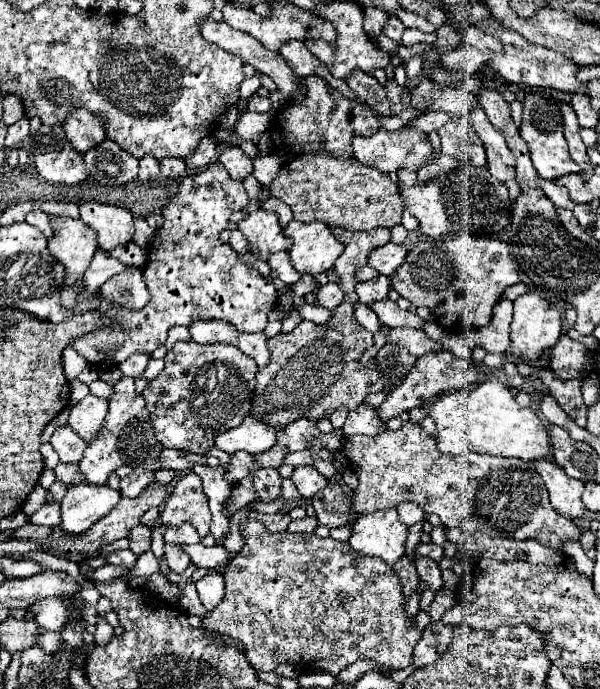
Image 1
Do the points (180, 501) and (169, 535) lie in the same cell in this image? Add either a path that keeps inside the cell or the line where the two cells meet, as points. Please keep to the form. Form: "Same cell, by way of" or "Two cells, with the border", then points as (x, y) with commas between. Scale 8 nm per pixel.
Two cells, with the border (163, 526), (167, 524), (180, 526), (189, 523), (195, 527), (201, 540)

